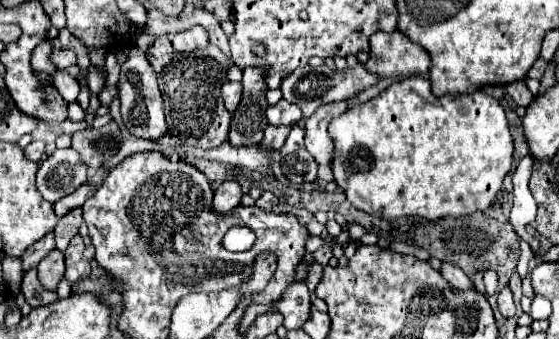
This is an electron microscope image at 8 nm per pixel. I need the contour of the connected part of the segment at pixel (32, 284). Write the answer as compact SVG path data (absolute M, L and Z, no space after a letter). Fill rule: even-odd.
M29 269L27 273L25 273L25 277L23 277L23 295L25 295L25 299L27 299L27 303L31 305L31 307L41 307L41 305L51 305L51 303L55 303L59 297L57 297L57 293L53 293L53 291L47 291L47 289L43 289L41 285L39 285L39 281L37 281L37 269Z

